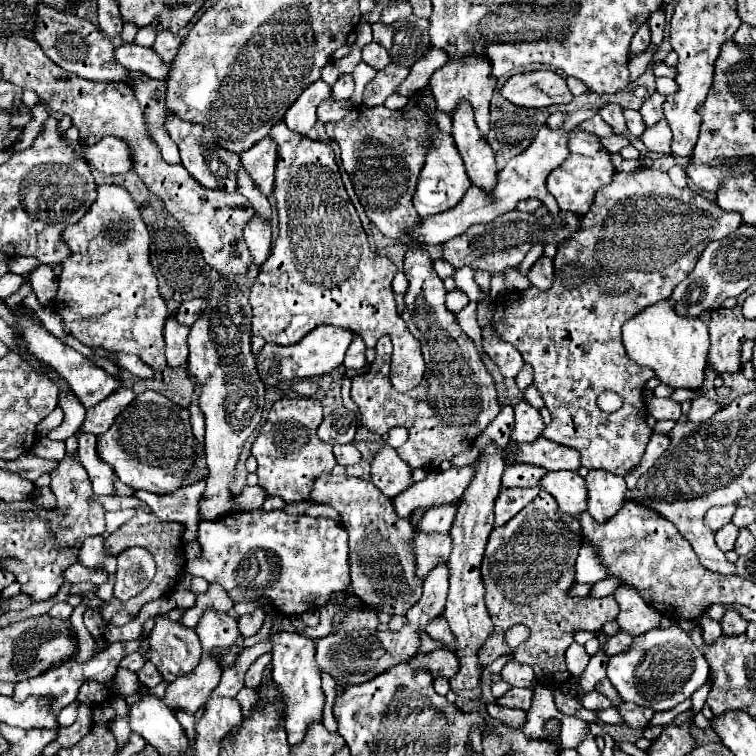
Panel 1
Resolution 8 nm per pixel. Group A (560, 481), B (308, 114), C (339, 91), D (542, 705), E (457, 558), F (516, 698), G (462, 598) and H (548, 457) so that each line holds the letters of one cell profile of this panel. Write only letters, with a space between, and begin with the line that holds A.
A
B
C
D
E G
F
H

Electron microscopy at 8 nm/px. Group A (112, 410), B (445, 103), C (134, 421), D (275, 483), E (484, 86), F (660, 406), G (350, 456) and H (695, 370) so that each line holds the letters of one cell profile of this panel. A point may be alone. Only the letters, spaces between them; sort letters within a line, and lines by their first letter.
A
B E
C
D
F
G
H

